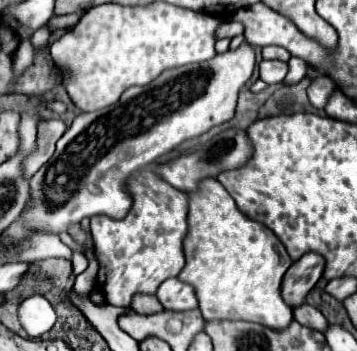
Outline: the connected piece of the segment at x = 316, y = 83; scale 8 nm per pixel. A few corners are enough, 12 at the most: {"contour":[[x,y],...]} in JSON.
{"contour":[[330,76],[314,78],[308,98],[322,110],[340,86]]}

